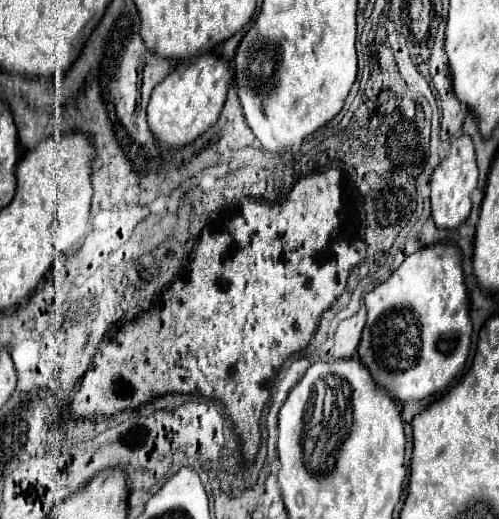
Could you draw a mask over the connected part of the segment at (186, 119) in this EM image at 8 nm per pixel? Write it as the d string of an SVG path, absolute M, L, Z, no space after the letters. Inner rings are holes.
M211 53L197 55L179 63L151 93L151 101L147 107L147 121L155 139L175 149L193 143L219 119L219 113L227 97L229 81L231 81L231 71L225 59L217 55Z

